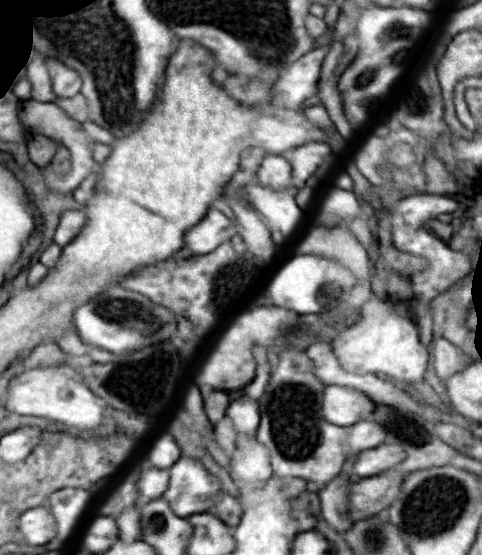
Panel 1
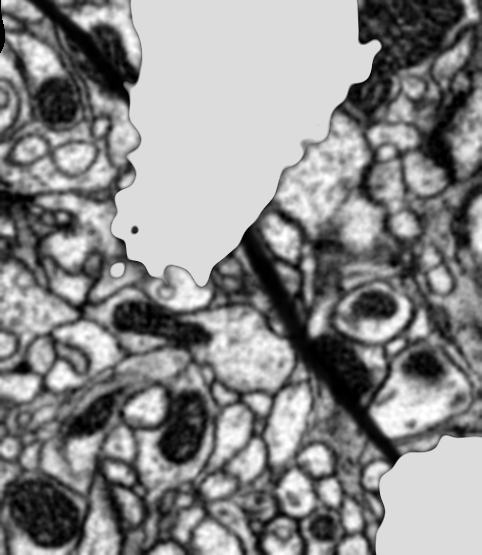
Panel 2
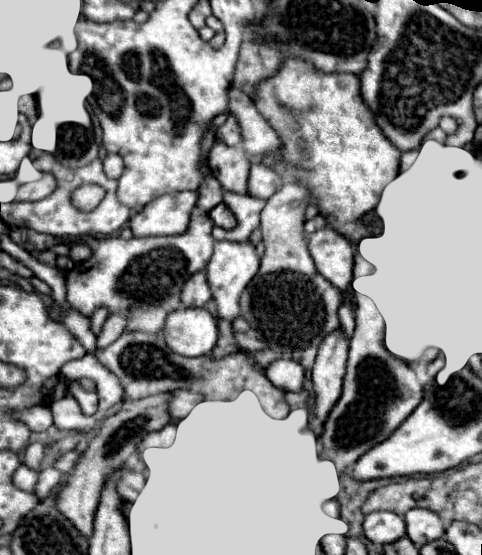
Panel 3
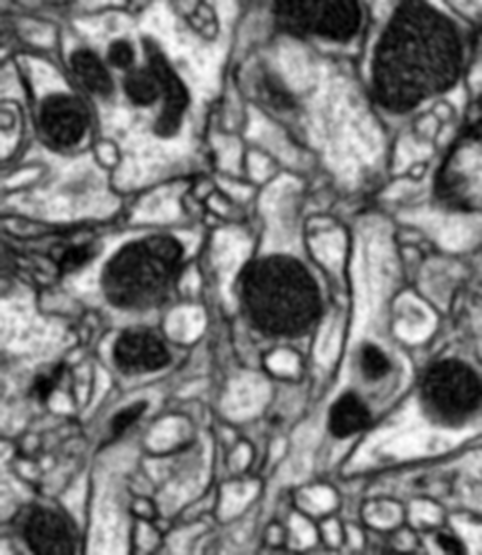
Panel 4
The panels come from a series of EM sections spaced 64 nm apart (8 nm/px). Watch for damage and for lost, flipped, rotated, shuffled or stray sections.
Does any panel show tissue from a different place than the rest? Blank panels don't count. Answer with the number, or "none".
none

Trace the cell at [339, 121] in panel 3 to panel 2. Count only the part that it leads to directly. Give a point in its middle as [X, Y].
[311, 161]

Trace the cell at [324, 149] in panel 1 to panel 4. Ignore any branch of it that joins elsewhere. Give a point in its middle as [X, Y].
[227, 150]

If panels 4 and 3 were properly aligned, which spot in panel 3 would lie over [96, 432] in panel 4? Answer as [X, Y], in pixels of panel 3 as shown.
[100, 444]

